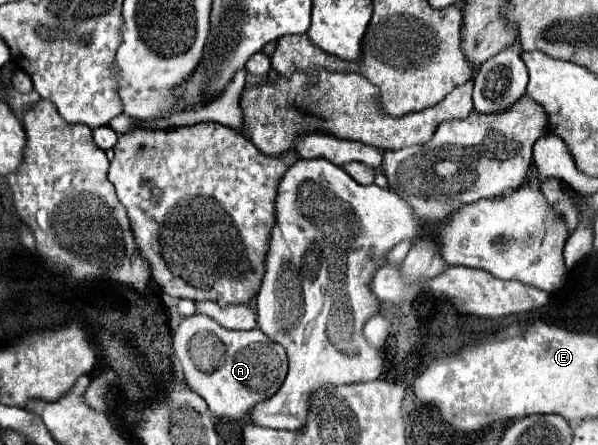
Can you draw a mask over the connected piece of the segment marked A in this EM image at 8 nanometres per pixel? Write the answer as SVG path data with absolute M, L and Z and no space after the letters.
M191 315L183 319L183 323L179 325L173 337L173 351L185 375L185 383L191 387L191 391L195 391L207 403L213 417L225 419L225 421L239 421L239 423L245 421L259 403L267 401L279 391L287 375L287 355L281 345L273 343L259 329L229 331L205 315Z

